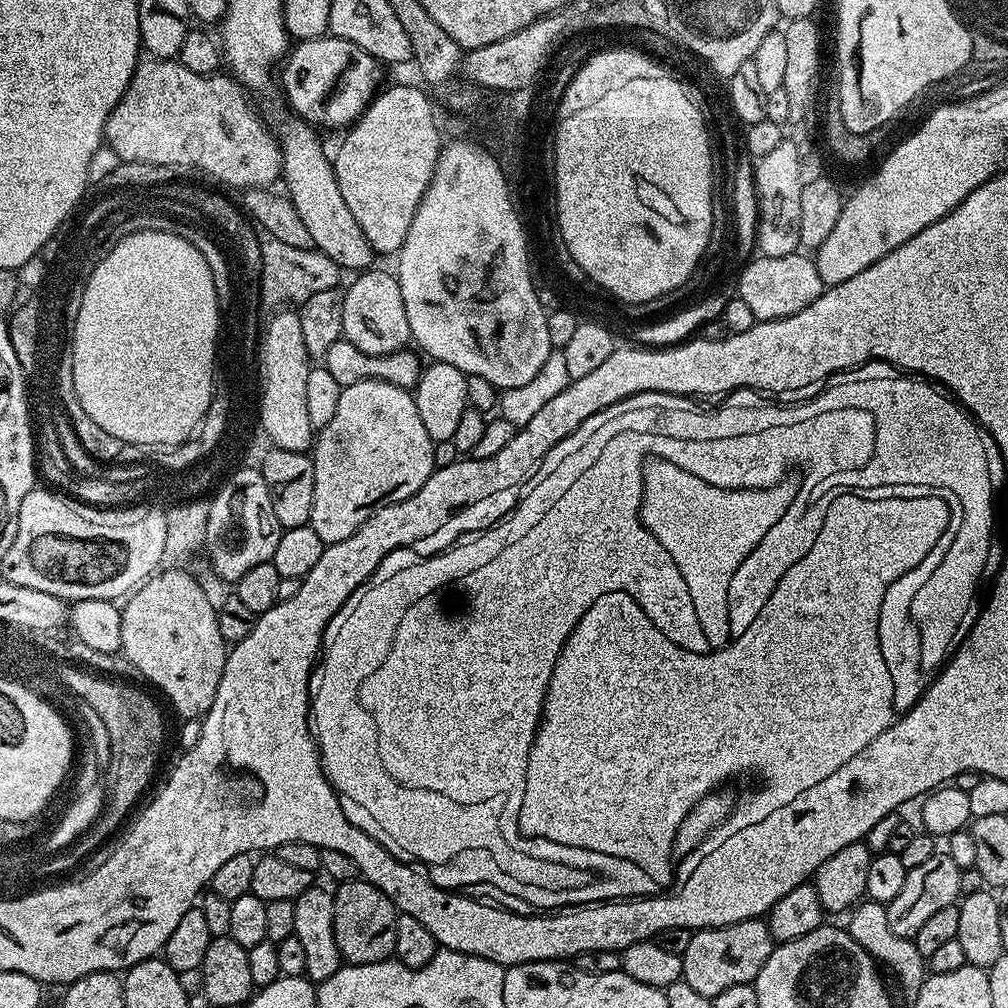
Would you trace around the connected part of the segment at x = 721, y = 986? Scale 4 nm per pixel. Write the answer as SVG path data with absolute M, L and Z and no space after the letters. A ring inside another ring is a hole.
M763 919L743 920L721 928L702 928L693 931L690 946L684 955L683 983L694 986L698 994L714 997L735 984L750 984L762 970L766 958L772 953L774 941Z

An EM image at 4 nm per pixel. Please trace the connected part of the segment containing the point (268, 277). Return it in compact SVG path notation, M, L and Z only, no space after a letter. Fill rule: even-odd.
M268 232L259 233L261 246L261 276L260 276L260 304L268 310L276 310L289 300L289 305L301 306L324 290L337 288L341 285L342 269L326 254L317 252L315 247L298 249L297 246L286 246L278 238Z

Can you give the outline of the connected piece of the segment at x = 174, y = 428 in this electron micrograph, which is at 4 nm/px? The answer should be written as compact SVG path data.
M135 232L116 241L114 250L110 250L110 254L106 254L102 262L98 262L86 282L70 341L70 388L76 393L76 401L82 406L82 410L86 410L86 414L90 414L90 418L94 418L94 422L98 422L102 430L106 430L106 434L114 434L114 438L121 440L125 446L171 446L188 440L199 429L204 416L208 414L213 394L213 388L207 384L206 375L216 365L216 349L212 347L212 331L218 327L217 304L212 300L215 293L214 278L210 274L210 266L206 266L206 258L202 258L199 250L186 242L186 238L173 232Z

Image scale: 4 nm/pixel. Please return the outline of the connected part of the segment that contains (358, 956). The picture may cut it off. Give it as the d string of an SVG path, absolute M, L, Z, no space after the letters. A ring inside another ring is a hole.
M357 878L343 881L335 889L334 902L334 938L340 951L341 961L349 964L379 964L387 960L396 950L395 904L380 888L376 888L366 879Z

